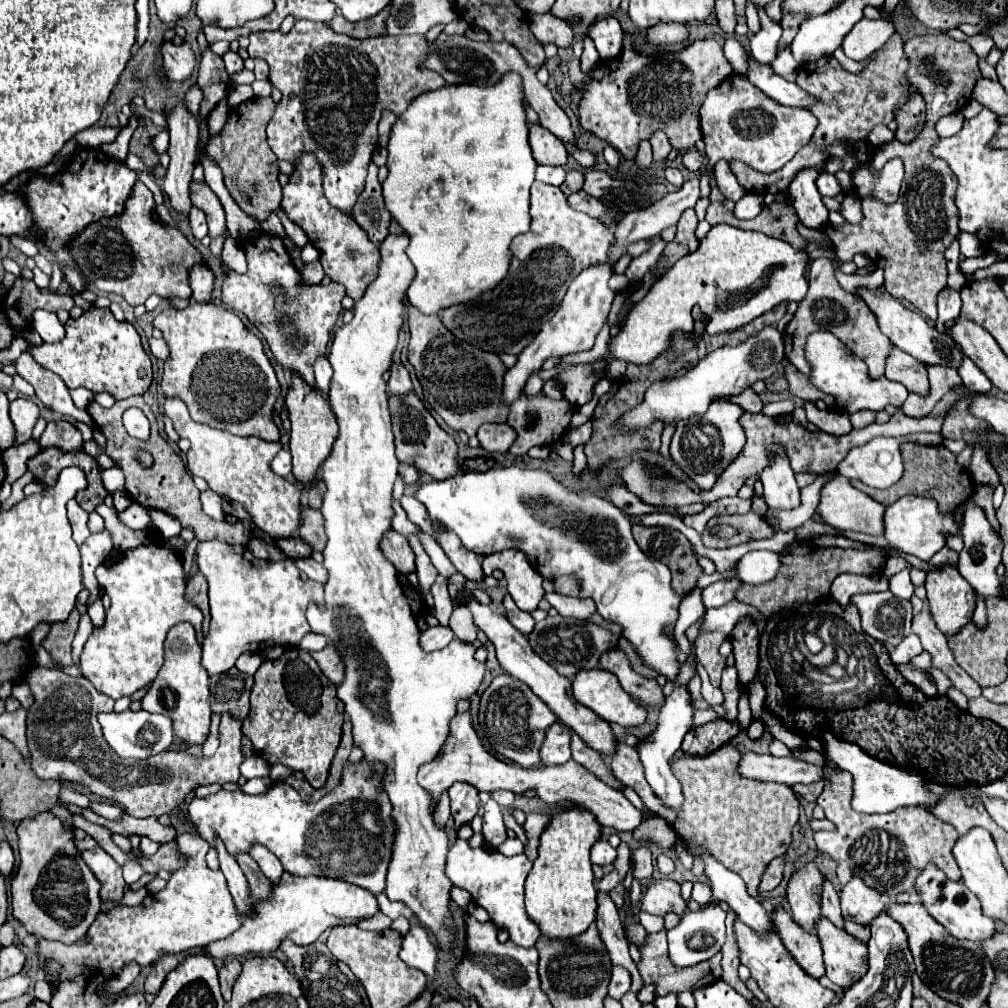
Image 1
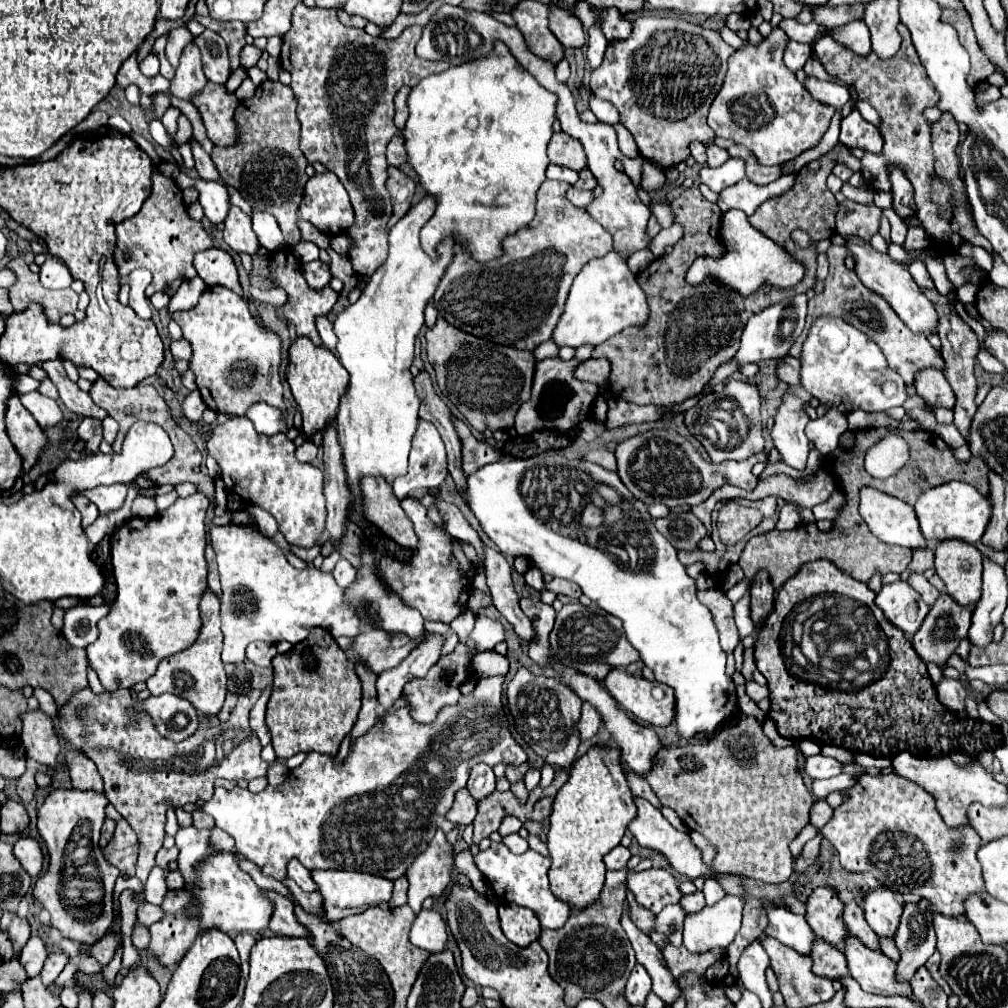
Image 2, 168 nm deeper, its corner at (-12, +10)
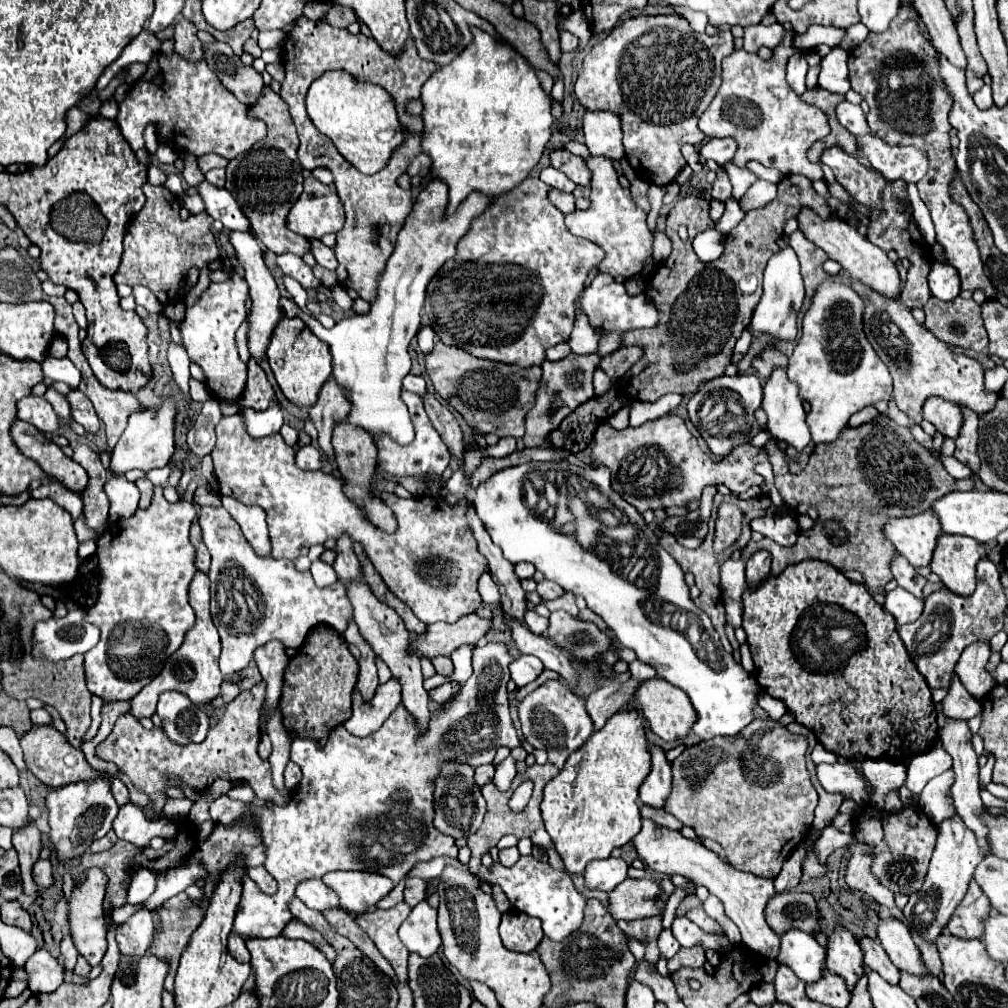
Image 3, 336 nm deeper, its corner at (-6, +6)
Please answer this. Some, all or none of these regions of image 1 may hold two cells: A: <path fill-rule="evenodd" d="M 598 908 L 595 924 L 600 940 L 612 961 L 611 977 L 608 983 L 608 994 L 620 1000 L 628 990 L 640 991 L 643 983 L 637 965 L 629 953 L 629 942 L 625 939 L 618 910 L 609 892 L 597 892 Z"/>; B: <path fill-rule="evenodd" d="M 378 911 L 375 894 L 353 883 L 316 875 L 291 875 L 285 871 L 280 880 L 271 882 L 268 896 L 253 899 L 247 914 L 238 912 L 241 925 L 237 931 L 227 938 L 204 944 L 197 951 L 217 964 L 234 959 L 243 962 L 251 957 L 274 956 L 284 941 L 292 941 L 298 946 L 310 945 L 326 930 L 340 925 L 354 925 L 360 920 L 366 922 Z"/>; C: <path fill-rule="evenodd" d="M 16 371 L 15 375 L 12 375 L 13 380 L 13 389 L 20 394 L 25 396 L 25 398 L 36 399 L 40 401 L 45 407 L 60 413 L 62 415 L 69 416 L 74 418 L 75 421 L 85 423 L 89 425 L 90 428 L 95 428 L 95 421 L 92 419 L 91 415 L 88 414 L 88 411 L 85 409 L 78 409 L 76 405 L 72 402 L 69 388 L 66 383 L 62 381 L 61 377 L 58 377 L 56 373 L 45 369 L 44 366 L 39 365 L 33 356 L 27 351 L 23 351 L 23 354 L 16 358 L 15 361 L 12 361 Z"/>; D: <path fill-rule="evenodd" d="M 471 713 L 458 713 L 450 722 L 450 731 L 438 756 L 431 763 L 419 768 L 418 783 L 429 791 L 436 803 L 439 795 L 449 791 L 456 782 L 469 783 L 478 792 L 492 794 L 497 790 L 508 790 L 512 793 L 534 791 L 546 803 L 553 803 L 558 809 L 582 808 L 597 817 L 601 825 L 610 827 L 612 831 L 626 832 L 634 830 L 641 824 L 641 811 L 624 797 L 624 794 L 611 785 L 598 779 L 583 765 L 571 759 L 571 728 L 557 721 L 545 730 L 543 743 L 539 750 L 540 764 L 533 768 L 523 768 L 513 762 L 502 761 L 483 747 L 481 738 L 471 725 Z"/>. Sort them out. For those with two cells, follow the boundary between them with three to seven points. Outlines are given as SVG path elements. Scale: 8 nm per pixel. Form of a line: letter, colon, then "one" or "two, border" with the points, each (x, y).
A: two, border (613, 964), (622, 965), (629, 972), (631, 989)
B: one
C: two, border (17, 373), (31, 386), (36, 398)
D: two, border (570, 758), (559, 764), (540, 764)

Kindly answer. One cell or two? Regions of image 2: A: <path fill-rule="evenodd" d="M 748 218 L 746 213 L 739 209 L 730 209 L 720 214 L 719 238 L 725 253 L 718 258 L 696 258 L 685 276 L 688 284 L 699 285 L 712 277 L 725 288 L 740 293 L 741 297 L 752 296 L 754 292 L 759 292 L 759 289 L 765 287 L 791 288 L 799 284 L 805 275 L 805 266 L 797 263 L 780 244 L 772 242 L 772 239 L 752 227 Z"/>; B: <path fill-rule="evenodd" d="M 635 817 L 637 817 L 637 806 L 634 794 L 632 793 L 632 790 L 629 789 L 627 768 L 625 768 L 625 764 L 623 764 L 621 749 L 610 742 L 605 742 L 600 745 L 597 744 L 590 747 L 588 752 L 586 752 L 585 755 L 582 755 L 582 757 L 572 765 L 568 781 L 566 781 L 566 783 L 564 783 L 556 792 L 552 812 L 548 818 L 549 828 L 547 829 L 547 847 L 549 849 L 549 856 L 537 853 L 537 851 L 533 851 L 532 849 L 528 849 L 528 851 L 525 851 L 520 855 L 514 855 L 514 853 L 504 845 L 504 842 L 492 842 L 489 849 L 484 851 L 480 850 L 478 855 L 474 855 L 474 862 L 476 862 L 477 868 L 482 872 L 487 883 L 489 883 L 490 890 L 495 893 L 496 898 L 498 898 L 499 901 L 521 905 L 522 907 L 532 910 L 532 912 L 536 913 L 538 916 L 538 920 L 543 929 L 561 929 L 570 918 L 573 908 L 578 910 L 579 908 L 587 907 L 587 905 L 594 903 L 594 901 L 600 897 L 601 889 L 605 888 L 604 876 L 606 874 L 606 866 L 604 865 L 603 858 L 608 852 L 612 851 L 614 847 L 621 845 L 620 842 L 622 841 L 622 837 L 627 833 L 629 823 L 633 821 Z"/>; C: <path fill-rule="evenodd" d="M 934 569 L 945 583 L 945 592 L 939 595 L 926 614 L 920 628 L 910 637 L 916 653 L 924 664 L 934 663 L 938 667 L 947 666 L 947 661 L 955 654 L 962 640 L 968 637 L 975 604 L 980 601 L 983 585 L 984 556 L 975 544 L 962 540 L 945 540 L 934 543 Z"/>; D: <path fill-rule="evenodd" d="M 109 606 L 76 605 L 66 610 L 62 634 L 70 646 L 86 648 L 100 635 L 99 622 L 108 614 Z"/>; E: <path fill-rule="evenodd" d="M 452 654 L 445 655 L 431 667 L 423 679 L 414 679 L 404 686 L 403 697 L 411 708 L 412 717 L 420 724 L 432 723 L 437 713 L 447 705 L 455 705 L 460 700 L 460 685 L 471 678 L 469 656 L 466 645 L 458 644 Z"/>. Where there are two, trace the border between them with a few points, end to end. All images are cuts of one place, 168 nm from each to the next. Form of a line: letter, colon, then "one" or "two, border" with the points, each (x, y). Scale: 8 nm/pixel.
A: one
B: two, border (549, 855), (551, 863), (547, 877), (550, 890), (572, 908)
C: two, border (945, 591), (959, 604), (964, 606), (971, 603), (974, 604)
D: one
E: one

